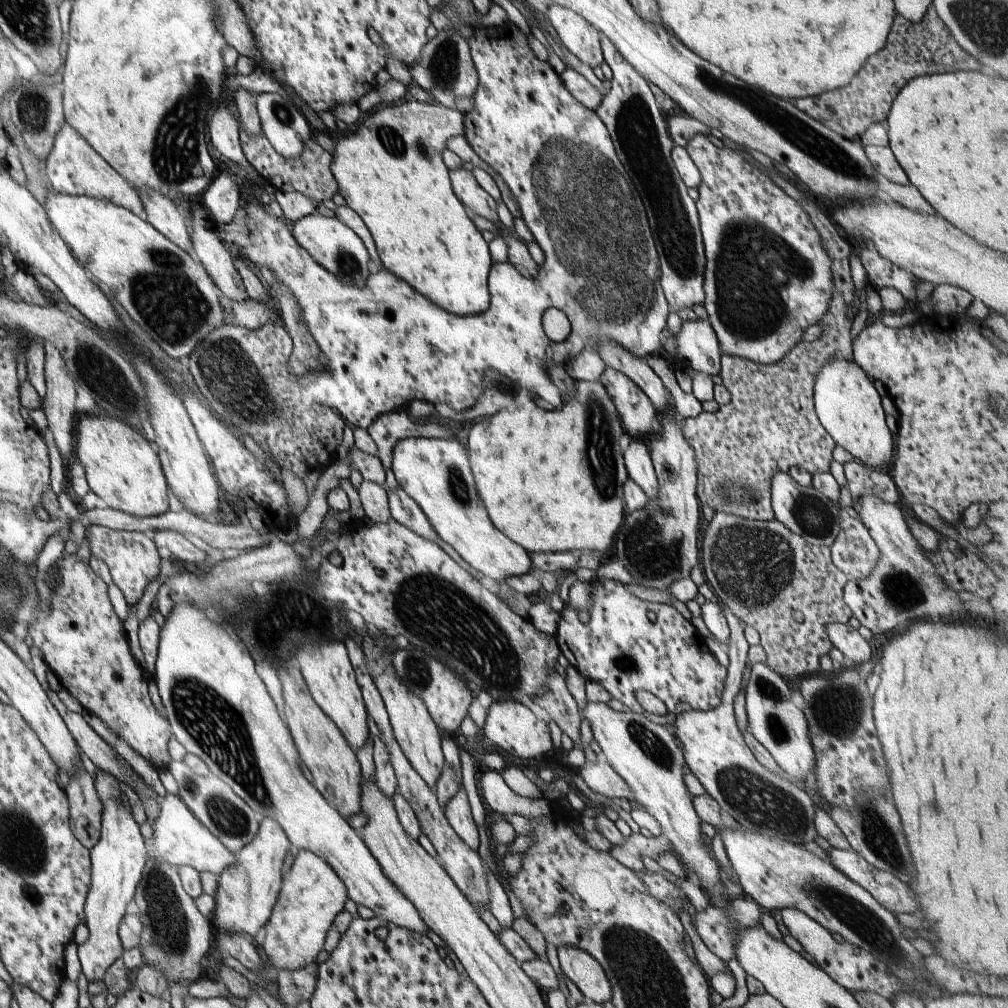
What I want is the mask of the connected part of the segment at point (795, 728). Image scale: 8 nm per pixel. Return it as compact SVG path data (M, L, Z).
M756 663L752 665L750 680L746 686L746 710L749 720L749 732L754 738L772 754L779 767L790 777L802 781L812 782L812 772L815 767L815 752L811 738L809 737L809 726L804 711L800 709L790 697L790 682L772 670L767 663Z

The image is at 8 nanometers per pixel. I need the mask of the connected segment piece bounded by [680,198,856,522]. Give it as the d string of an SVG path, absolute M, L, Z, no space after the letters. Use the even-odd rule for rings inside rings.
M812 198L808 199L811 201L798 202L809 214L810 222L819 232L824 250L831 260L834 283L830 308L819 322L820 325L823 325L823 333L820 334L819 339L811 343L798 342L780 362L771 365L755 363L740 357L721 355L719 375L723 380L723 385L730 392L732 404L736 408L732 408L732 404L725 404L714 413L702 412L697 417L687 418L680 422L686 440L692 445L696 453L698 463L697 496L700 499L700 510L703 510L704 518L708 522L716 513L733 514L753 521L773 521L775 514L771 505L771 480L776 473L788 473L791 466L802 467L811 474L830 472L830 464L833 460L832 451L837 444L826 432L815 411L815 378L824 363L831 361L834 357L853 358L854 338L850 335L852 322L848 318L848 310L854 301L856 288L852 281L849 262L850 255L856 252L856 248L846 239L840 228L830 222L830 218L820 210L816 201Z

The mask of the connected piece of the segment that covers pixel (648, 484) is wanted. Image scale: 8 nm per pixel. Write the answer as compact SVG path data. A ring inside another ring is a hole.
M632 438L623 453L623 459L629 477L642 488L648 499L653 499L659 491L659 480L655 473L651 452L644 442Z

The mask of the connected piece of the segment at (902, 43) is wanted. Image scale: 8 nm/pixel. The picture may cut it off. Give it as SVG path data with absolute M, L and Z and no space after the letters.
M930 5L926 16L916 24L902 18L900 14L898 18L894 17L885 47L870 56L846 86L816 95L814 98L800 98L795 105L830 130L848 140L854 140L860 138L873 122L888 124L892 103L912 76L980 68L982 66L958 46L958 41L938 18L933 5Z

